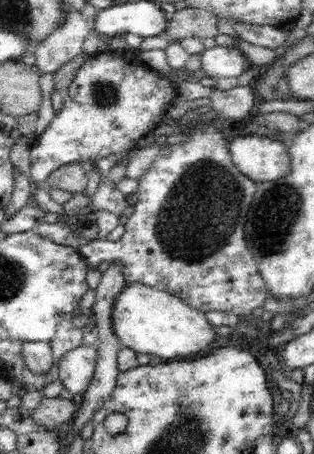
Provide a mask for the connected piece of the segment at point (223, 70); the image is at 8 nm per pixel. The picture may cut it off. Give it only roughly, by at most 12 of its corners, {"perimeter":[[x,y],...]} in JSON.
{"perimeter":[[214,46],[201,70],[214,79],[238,77],[248,65],[242,50]]}

